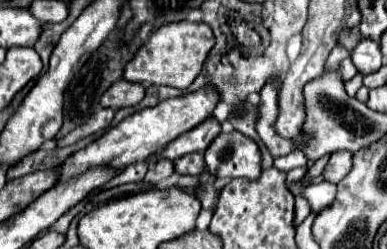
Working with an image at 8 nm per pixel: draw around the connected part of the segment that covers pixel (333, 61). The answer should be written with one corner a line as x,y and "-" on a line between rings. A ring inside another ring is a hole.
337,44
327,58
325,69
326,70
339,69
340,62
344,59
345,55
349,55
349,53
347,53
347,49

